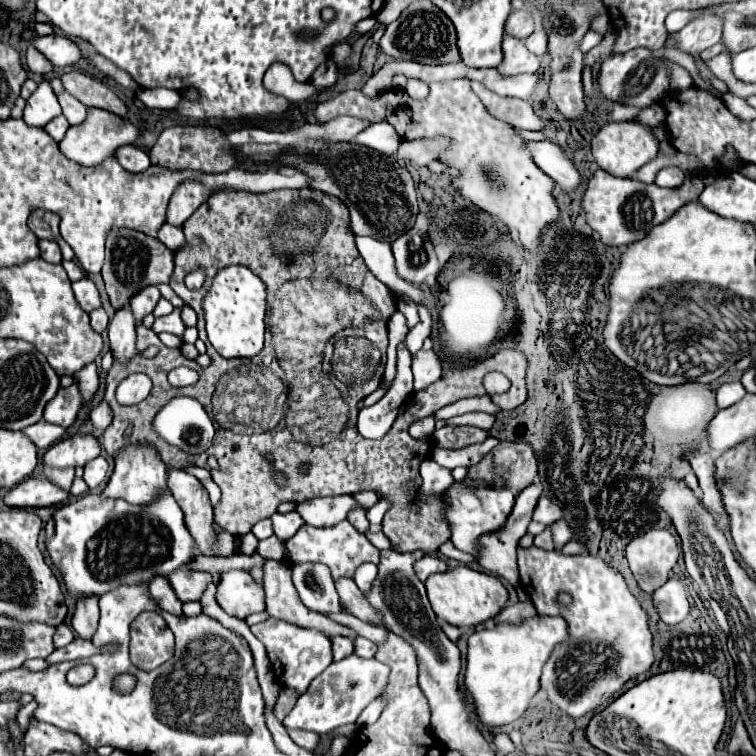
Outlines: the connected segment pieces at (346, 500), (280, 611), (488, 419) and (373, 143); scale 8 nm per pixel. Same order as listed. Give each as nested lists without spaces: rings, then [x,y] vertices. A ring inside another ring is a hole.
[[[333,496],[333,498],[313,498],[305,504],[297,504],[297,512],[309,526],[333,526],[347,520],[347,514],[355,508],[363,508],[357,504],[353,496]]]
[[[265,560],[263,564],[263,574],[265,574],[265,604],[267,604],[267,614],[271,618],[277,618],[277,620],[283,620],[283,622],[289,622],[289,624],[295,624],[295,626],[301,626],[301,628],[315,628],[327,636],[345,636],[345,638],[351,638],[355,640],[357,638],[357,632],[349,626],[343,626],[335,620],[331,620],[329,616],[321,616],[317,612],[309,612],[309,608],[305,608],[305,604],[299,600],[299,594],[293,586],[293,580],[291,580],[291,568],[283,562],[277,562],[277,560]]]
[[[471,412],[471,414],[461,414],[461,416],[455,416],[455,418],[449,418],[445,422],[447,422],[447,426],[469,424],[469,426],[477,426],[477,428],[489,430],[493,426],[493,422],[495,422],[495,416],[493,414],[485,414],[485,412]]]
[[[381,122],[381,124],[371,124],[369,128],[365,128],[363,132],[359,132],[351,144],[359,144],[359,146],[367,146],[371,150],[377,150],[381,154],[395,154],[399,144],[401,144],[401,138],[397,136],[397,132],[393,132],[393,126]]]

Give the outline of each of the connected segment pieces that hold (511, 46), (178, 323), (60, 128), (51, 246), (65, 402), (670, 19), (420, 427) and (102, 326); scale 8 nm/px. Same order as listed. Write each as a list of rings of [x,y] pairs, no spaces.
[[[513,36],[503,38],[503,62],[499,64],[499,72],[507,76],[539,72],[541,58],[527,50],[525,42]]]
[[[173,310],[169,316],[163,316],[163,318],[157,318],[155,324],[153,324],[153,330],[159,334],[159,332],[171,332],[175,336],[183,336],[183,330],[185,330],[185,324],[179,316],[179,310]]]
[[[57,116],[55,120],[51,120],[47,126],[45,126],[45,132],[55,140],[55,142],[61,142],[65,132],[69,128],[69,122],[65,120],[65,116]]]
[[[39,240],[39,250],[41,250],[41,258],[51,262],[51,264],[61,264],[61,250],[57,246],[57,242],[51,240]]]
[[[71,384],[69,388],[59,388],[57,396],[45,406],[43,418],[51,424],[69,428],[75,422],[81,406],[83,406],[83,398],[79,394],[79,388],[75,384]]]
[[[677,10],[677,12],[671,12],[665,20],[665,26],[667,26],[667,32],[679,32],[689,20],[693,20],[695,12],[687,12],[687,10]]]
[[[427,416],[427,418],[423,418],[423,420],[417,420],[417,422],[413,422],[413,424],[409,426],[409,434],[411,434],[411,438],[415,438],[415,440],[423,440],[423,438],[431,436],[433,430],[435,430],[435,418],[433,418],[433,416]]]
[[[99,308],[97,312],[91,312],[91,328],[97,332],[97,334],[103,334],[107,330],[107,314],[103,308]]]

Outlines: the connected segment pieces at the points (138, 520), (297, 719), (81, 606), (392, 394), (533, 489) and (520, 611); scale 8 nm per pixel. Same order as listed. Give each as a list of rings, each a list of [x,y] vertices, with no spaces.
[[[87,494],[75,498],[67,504],[61,504],[55,514],[55,536],[47,542],[47,552],[53,566],[61,572],[63,582],[71,596],[87,598],[87,596],[101,596],[119,588],[121,584],[139,586],[147,584],[155,576],[167,576],[169,572],[183,568],[185,564],[193,562],[201,552],[189,534],[183,512],[171,496],[161,496],[157,504],[149,504],[149,508],[137,508],[125,504],[125,500],[101,500],[97,494]]]
[[[351,654],[339,662],[333,662],[325,672],[321,672],[321,676],[317,676],[311,682],[311,686],[297,700],[295,708],[287,714],[283,724],[285,728],[309,730],[317,734],[329,734],[339,726],[351,724],[359,718],[365,706],[371,704],[383,692],[387,684],[387,676],[389,676],[389,668],[375,658],[365,660]]]
[[[93,598],[93,600],[79,600],[77,602],[77,610],[73,614],[73,620],[71,620],[71,626],[73,626],[75,634],[79,638],[91,640],[95,630],[97,630],[97,622],[99,622],[97,598]]]
[[[405,344],[397,346],[397,376],[391,390],[369,408],[363,408],[357,418],[357,430],[363,438],[383,438],[397,414],[399,406],[413,394],[413,374],[411,374],[411,352]]]
[[[533,482],[529,488],[521,490],[521,492],[517,494],[515,506],[513,506],[513,510],[511,510],[511,514],[509,514],[505,526],[499,528],[499,530],[495,530],[495,532],[491,532],[491,534],[483,534],[483,536],[479,538],[479,546],[477,546],[477,554],[475,554],[475,562],[477,562],[479,566],[483,566],[485,570],[491,570],[493,574],[503,576],[503,578],[505,578],[509,584],[513,584],[513,586],[519,586],[517,544],[519,544],[519,538],[525,536],[525,532],[527,532],[527,524],[531,522],[529,516],[531,516],[533,508],[535,508],[539,496],[541,496],[541,484],[537,484],[537,482]]]
[[[527,600],[527,602],[517,602],[513,606],[507,606],[503,608],[497,616],[495,616],[495,622],[519,622],[523,618],[529,618],[535,614],[535,608],[533,604]]]

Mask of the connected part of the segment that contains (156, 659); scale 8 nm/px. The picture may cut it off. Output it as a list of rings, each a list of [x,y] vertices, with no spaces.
[[[143,612],[131,622],[131,662],[151,670],[173,654],[173,632],[157,612]]]

